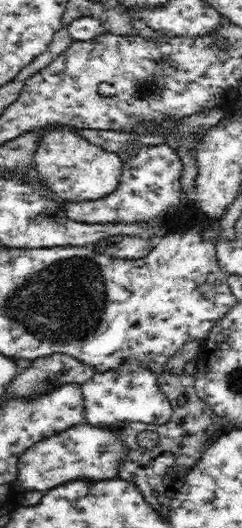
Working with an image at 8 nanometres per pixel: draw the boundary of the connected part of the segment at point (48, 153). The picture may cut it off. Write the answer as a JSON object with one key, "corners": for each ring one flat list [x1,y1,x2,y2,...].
{"corners":[[69,125,57,126,61,129,49,130,39,137,39,147,33,153,39,179,63,201,91,201,108,196,117,187,123,171,119,155,93,145]]}

